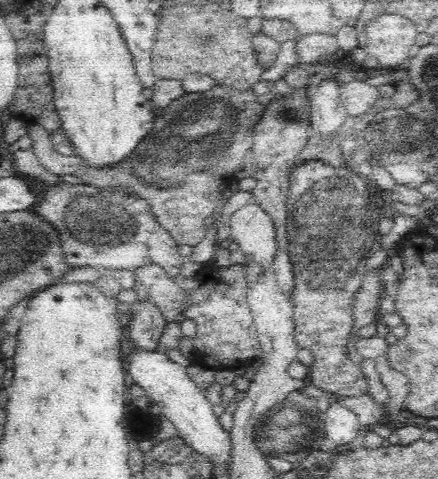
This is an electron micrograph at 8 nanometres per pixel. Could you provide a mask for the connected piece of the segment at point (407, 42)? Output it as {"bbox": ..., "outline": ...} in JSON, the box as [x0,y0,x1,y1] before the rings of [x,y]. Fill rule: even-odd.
{"bbox":[364,14,419,69],"outline":[[[381,14],[368,21],[364,32],[364,49],[377,58],[385,69],[402,68],[419,32],[415,24],[398,14]]]}

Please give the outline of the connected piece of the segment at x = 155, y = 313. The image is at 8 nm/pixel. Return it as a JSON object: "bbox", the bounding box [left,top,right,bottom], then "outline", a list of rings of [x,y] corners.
{"bbox":[125,300,167,352],"outline":[[[139,300],[130,306],[133,306],[137,315],[125,322],[129,325],[131,339],[137,348],[144,352],[163,352],[166,346],[162,344],[162,340],[167,322],[160,311],[153,304]]]}

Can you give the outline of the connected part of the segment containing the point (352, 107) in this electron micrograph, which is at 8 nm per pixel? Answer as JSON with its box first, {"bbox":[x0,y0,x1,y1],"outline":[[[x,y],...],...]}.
{"bbox":[340,82,379,116],"outline":[[[350,82],[340,88],[340,103],[348,116],[367,114],[379,100],[378,90],[366,85],[365,82]]]}

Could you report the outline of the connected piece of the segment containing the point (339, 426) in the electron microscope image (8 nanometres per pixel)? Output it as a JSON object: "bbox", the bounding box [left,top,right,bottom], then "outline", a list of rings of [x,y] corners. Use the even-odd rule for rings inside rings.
{"bbox":[318,405,362,446],"outline":[[[331,405],[327,413],[318,418],[325,424],[325,439],[322,443],[327,446],[348,446],[362,430],[354,412],[340,405]]]}

